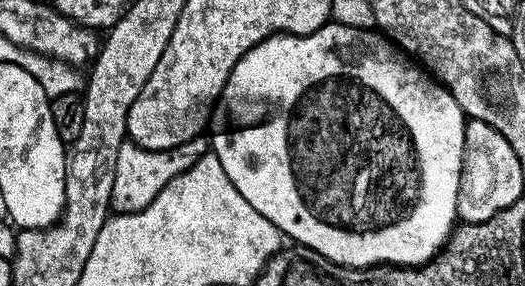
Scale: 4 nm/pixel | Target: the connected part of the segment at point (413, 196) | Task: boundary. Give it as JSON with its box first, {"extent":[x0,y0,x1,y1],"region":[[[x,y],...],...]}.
{"extent":[209,21,467,266],"region":[[[328,21],[311,34],[272,34],[237,60],[211,115],[209,146],[217,160],[221,160],[221,168],[225,168],[225,176],[233,180],[237,192],[292,243],[321,252],[321,256],[342,266],[423,266],[447,245],[457,222],[457,192],[463,171],[466,127],[467,118],[457,100],[390,38],[375,30],[349,28]]]}

